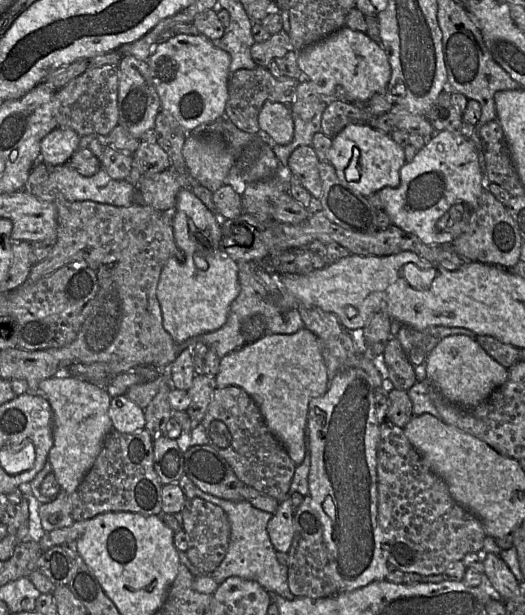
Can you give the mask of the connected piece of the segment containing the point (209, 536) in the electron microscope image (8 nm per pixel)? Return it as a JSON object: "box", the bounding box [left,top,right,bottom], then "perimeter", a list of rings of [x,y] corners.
{"box":[181,497,230,574],"perimeter":[[[199,497],[186,498],[181,527],[188,536],[188,549],[185,551],[190,562],[202,573],[211,574],[221,564],[230,540],[230,523],[224,510]]]}

